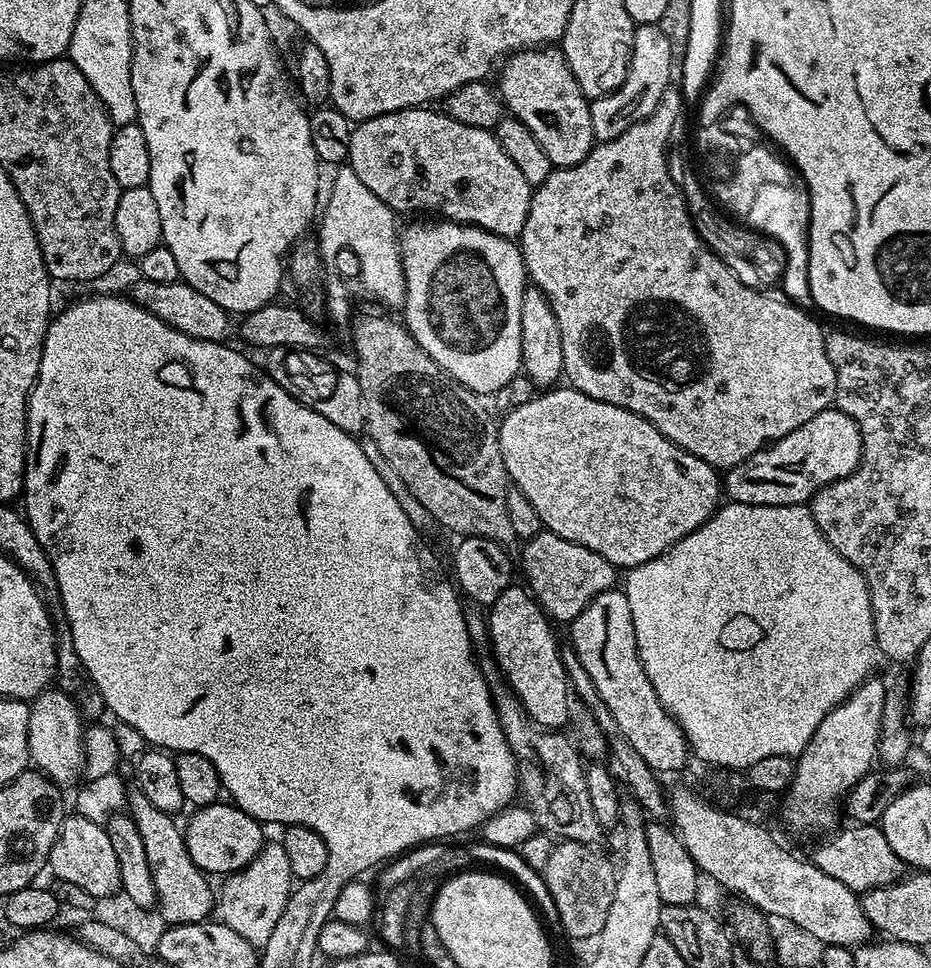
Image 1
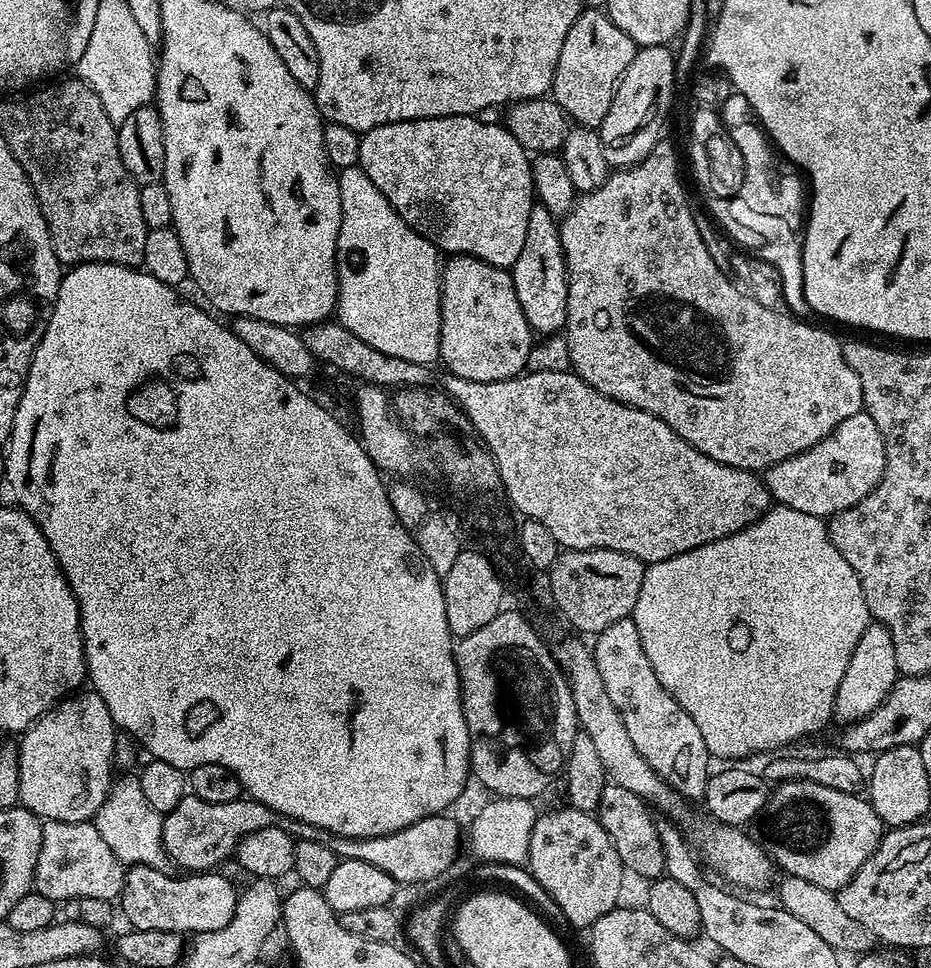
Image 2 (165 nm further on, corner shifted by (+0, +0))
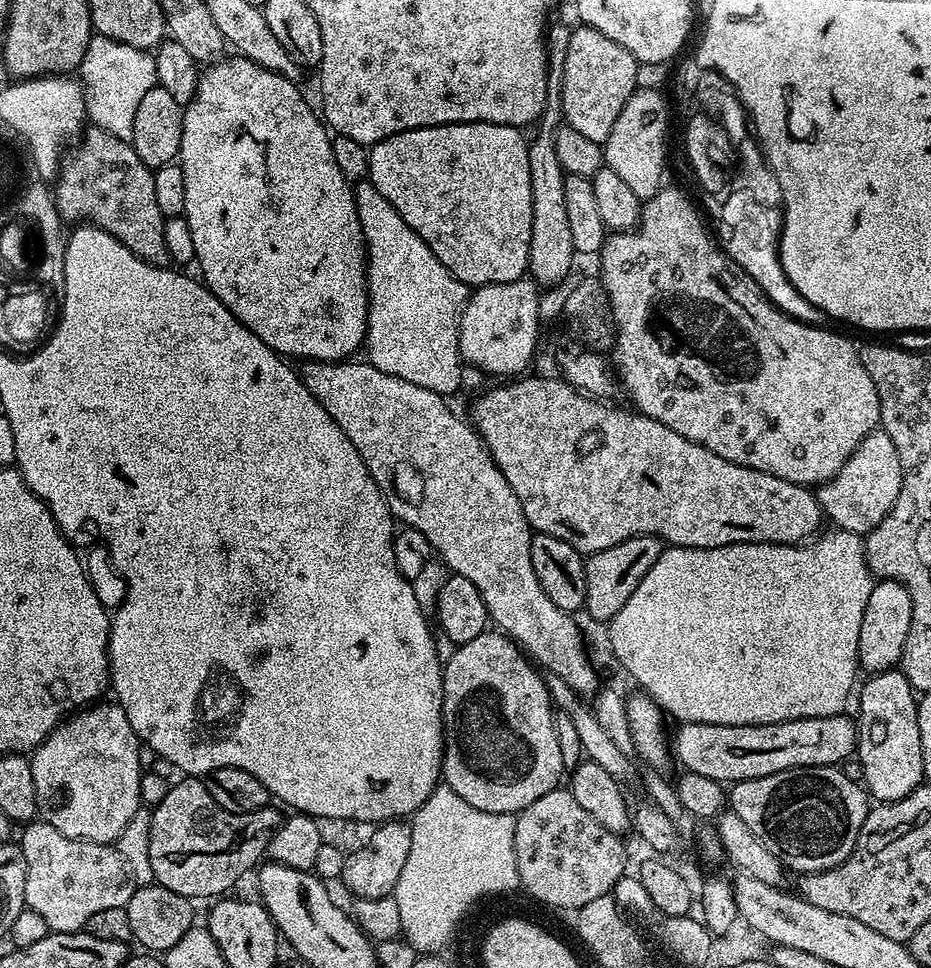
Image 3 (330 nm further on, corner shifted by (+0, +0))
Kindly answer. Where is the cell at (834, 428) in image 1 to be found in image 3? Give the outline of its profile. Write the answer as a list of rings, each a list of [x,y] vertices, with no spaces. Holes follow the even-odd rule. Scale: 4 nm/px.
[[[883,430],[872,432],[854,450],[847,462],[826,483],[815,489],[816,501],[825,517],[833,520],[842,532],[866,534],[886,518],[886,514],[898,502],[902,490],[902,462],[890,434]]]

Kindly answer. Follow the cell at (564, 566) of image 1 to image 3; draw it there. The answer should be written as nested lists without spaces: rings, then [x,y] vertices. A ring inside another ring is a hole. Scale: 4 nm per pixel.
[[[635,536],[626,542],[618,542],[610,550],[591,553],[585,559],[584,573],[586,574],[586,598],[584,608],[596,620],[607,622],[626,606],[626,598],[638,590],[638,582],[646,578],[650,566],[658,562],[658,558],[663,554],[666,545],[657,536]]]

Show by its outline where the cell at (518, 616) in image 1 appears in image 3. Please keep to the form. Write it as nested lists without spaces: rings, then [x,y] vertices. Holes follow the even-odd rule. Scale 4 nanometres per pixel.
[[[486,630],[478,638],[459,645],[449,661],[442,664],[442,710],[444,711],[444,762],[442,780],[458,798],[478,810],[518,814],[542,794],[550,794],[561,783],[566,758],[559,745],[550,694],[539,667],[516,641],[499,630]]]

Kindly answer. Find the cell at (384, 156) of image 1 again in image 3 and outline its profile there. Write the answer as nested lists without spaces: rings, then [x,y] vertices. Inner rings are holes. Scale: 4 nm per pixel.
[[[439,124],[429,128],[406,130],[402,134],[394,134],[382,142],[368,148],[367,179],[402,214],[406,226],[414,230],[434,250],[434,258],[454,274],[463,284],[479,286],[482,284],[509,284],[521,279],[528,272],[528,255],[530,254],[530,226],[532,225],[532,195],[530,194],[530,158],[528,157],[529,141],[519,127],[510,124]]]

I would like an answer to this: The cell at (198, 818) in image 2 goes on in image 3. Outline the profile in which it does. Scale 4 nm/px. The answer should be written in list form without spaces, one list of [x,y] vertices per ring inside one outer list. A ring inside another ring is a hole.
[[[180,778],[177,784],[175,781],[166,798],[150,812],[149,852],[155,883],[187,898],[220,898],[231,893],[228,891],[265,859],[270,838],[282,827],[281,809],[275,807],[253,812],[222,810],[210,798],[203,779]]]

